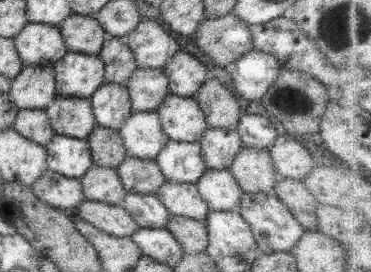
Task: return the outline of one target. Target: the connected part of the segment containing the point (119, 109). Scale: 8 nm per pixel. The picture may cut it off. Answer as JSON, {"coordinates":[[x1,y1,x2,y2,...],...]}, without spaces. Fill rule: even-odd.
{"coordinates":[[105,82,96,88,89,103,95,122,105,128,118,129,132,112,125,84]]}

